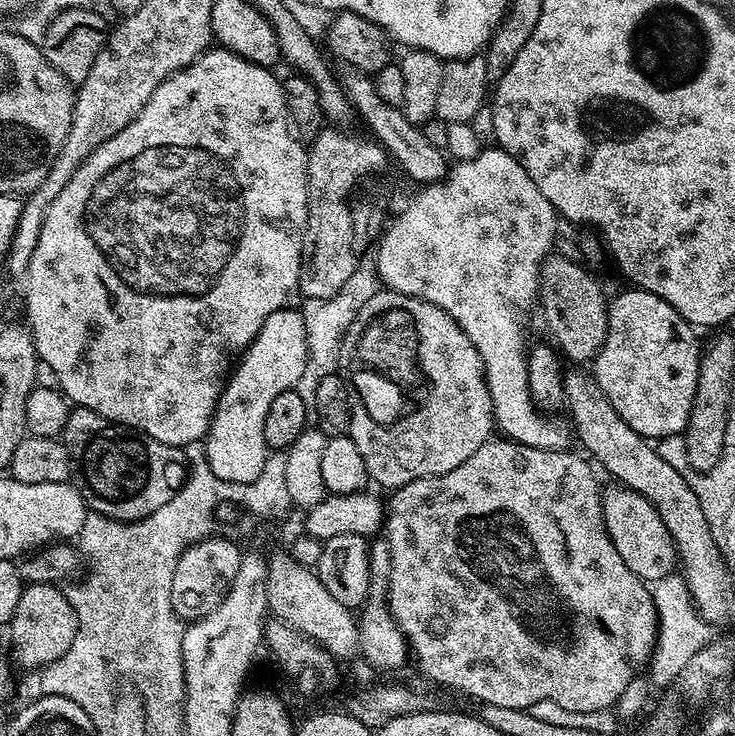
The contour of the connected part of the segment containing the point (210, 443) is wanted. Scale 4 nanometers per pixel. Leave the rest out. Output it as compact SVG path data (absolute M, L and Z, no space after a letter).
M295 307L270 314L220 389L204 440L210 469L218 478L232 483L250 483L263 472L263 464L270 453L266 442L266 413L278 394L295 389L307 361L306 326L302 314Z

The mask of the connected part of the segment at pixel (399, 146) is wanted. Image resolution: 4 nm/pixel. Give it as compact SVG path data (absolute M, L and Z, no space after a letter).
M348 70L345 73L345 76L339 77L344 93L348 96L359 119L360 116L364 119L365 126L369 128L367 131L371 133L376 143L384 147L385 152L394 161L395 167L397 164L410 179L417 180L417 185L420 186L434 184L444 179L450 167L449 157L441 149L430 146L430 142L426 142L423 131L409 122L403 108L386 106L386 102L378 98L375 79L369 73L355 70Z

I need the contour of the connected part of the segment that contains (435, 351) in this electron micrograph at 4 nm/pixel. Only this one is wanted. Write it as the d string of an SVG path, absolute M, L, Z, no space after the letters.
M378 290L374 294L374 298L370 298L370 302L366 302L366 306L362 306L362 310L358 310L358 318L354 318L354 322L346 334L340 351L339 371L347 380L348 388L352 392L352 421L347 435L351 436L354 446L358 446L358 454L362 454L362 462L366 462L368 478L373 485L381 484L382 487L388 488L387 490L395 490L418 478L446 474L450 470L454 470L454 466L462 466L462 462L466 462L466 458L470 458L470 454L474 454L474 450L478 450L478 446L485 444L493 435L492 399L484 377L484 363L478 350L470 342L470 338L464 333L462 326L458 326L458 322L454 322L454 318L450 318L450 314L446 314L446 310L442 310L422 298L407 296L401 292Z

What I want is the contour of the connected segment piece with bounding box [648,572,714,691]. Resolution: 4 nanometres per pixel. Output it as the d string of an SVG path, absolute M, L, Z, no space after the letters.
M673 572L653 583L652 600L655 602L657 614L657 642L649 662L648 679L655 690L669 689L679 676L687 662L713 640L711 623L705 620L695 609L691 599L688 599L688 586L681 573Z

